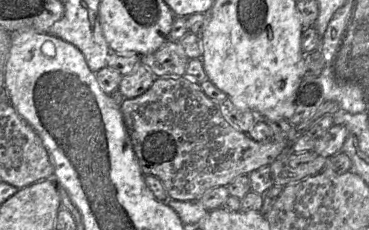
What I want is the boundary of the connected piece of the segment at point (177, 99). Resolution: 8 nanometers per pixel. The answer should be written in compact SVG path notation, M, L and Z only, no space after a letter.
M186 75L156 78L146 92L120 105L142 173L159 178L169 199L198 200L215 187L270 165L289 149L287 142L257 142L236 130L223 117L219 105Z

